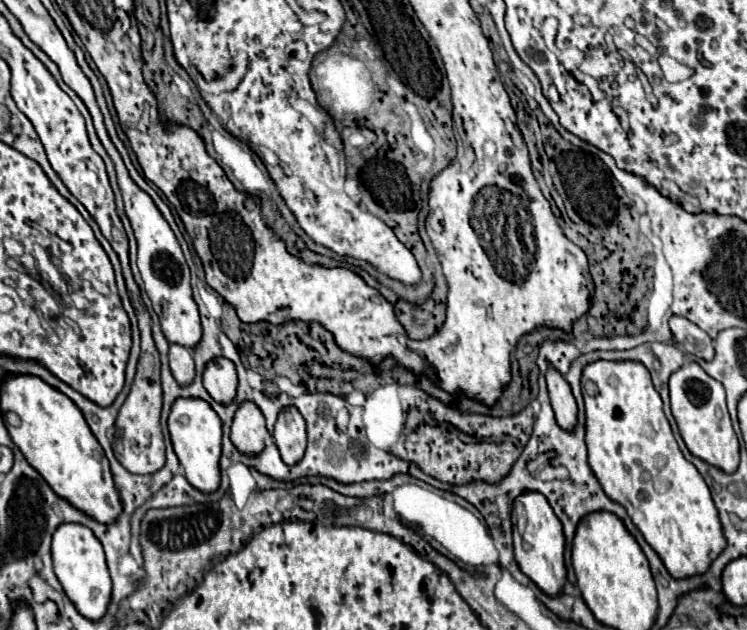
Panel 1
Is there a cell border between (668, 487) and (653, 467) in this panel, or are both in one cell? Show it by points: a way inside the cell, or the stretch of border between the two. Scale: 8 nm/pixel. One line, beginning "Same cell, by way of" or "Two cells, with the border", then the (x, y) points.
Same cell, by way of (656, 481)

